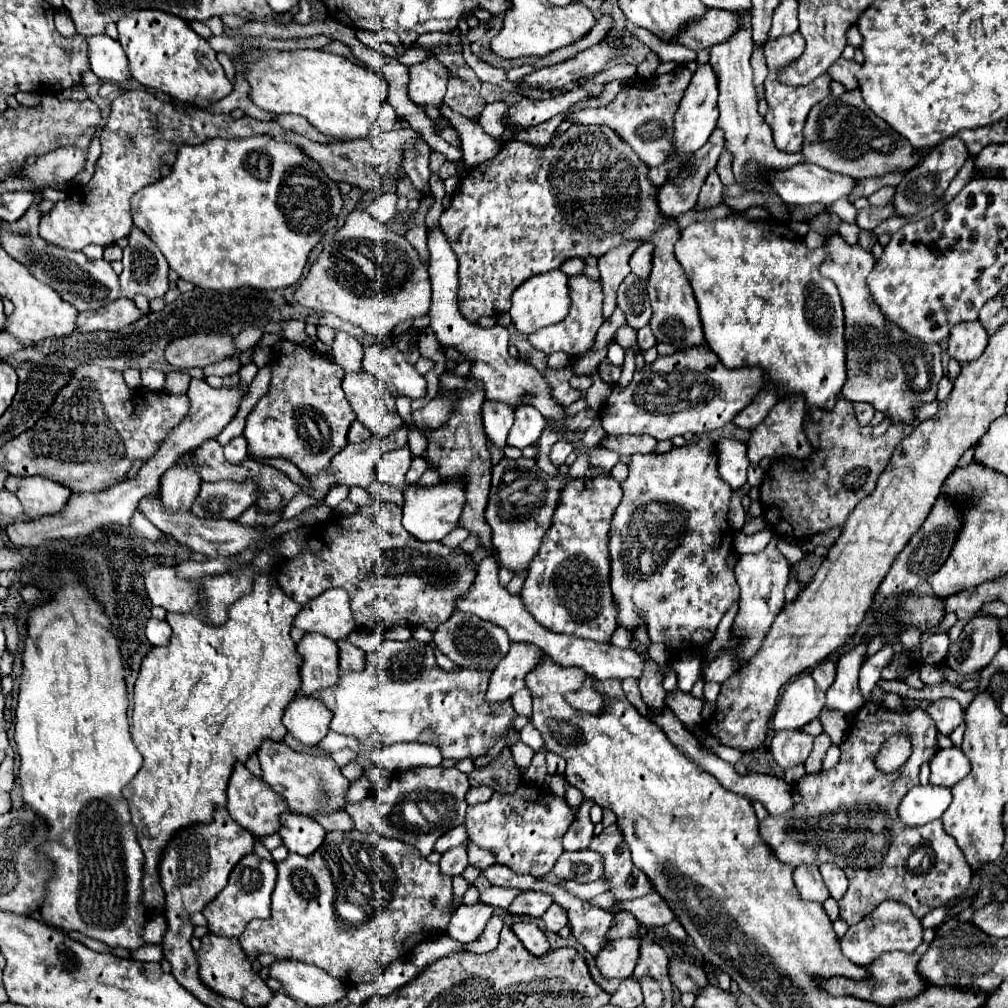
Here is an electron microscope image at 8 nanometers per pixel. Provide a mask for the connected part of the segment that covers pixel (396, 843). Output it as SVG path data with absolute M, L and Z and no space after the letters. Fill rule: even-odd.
M332 830L324 836L324 842L314 854L288 854L286 860L276 864L276 870L278 878L272 892L272 914L266 920L254 920L246 924L244 932L238 938L242 948L248 956L252 956L254 952L264 952L274 954L280 960L294 958L314 964L346 984L360 982L366 972L384 970L392 960L406 956L412 946L412 938L420 938L422 942L424 938L430 938L430 932L444 932L452 916L452 912L448 910L452 900L452 878L444 878L438 864L430 864L426 858L420 858L416 846L394 838L384 838L376 832L362 834L358 830ZM346 882L364 882L364 886L370 886L370 894L366 898L368 918L360 924L346 924L336 914L336 898L340 898L346 890Z

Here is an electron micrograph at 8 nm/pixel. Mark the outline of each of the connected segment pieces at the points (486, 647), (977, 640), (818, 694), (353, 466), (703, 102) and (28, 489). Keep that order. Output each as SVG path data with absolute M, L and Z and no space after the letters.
M452 614L440 628L434 630L434 644L436 648L448 656L452 662L460 664L462 668L470 668L470 670L488 670L492 672L498 662L508 654L510 648L510 640L504 628L492 624L492 622L484 622L476 616L470 614Z
M996 616L972 618L964 626L958 640L950 646L946 664L962 676L968 676L986 668L1002 646L998 622L1000 620Z
M800 674L786 686L778 700L774 714L774 730L798 730L810 720L818 718L826 706L826 692L822 692L810 674Z
M402 426L400 428L400 434L396 434L396 438L388 438L388 442L378 442L376 438L370 438L368 442L360 442L360 444L348 444L340 454L336 454L328 466L328 470L322 470L320 474L316 476L310 476L310 482L314 486L314 492L312 492L312 498L324 498L326 492L332 488L332 486L338 486L338 484L346 484L346 486L360 486L360 488L368 488L370 482L376 480L376 462L380 462L382 454L388 452L388 450L394 450L394 448L400 448L400 446L406 446L408 444L408 428Z
M704 64L704 66L700 66L698 72L692 76L692 82L690 82L690 86L688 86L688 90L686 90L686 94L684 94L684 98L682 98L682 102L680 102L680 108L678 108L676 116L674 116L674 138L672 138L672 142L674 142L674 146L676 146L676 154L672 154L664 164L660 164L660 166L648 170L648 178L650 178L650 182L652 182L654 186L662 186L662 184L668 180L670 172L672 172L674 168L680 168L680 166L684 164L686 156L694 154L694 152L696 152L698 148L702 148L704 142L710 138L712 130L714 130L716 124L718 124L718 106L716 106L716 100L718 100L716 76L712 74L712 68L710 68L708 64Z
M20 478L16 498L24 508L24 514L36 520L44 514L60 512L68 502L70 492L50 478Z

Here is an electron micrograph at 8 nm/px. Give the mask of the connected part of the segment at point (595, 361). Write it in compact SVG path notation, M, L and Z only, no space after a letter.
M608 346L600 351L589 351L583 355L583 357L574 362L574 364L578 364L573 366L575 375L590 375L592 372L594 372L598 364L604 360L607 355L607 351Z

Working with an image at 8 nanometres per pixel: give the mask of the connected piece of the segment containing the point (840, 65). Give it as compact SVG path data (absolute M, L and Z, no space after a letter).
M838 58L832 66L830 66L830 70L828 70L828 74L836 80L836 82L840 82L846 90L854 90L854 88L858 88L858 72L860 72L860 64L858 62L854 62L854 60L844 60L844 58Z

